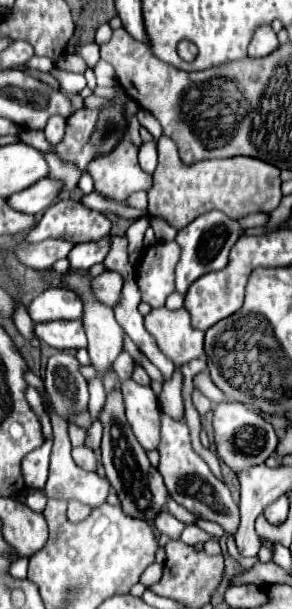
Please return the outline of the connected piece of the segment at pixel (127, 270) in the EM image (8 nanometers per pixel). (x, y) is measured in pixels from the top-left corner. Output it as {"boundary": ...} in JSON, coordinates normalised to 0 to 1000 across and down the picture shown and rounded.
{"boundary":[[[408,388],[380,391],[380,411],[360,424],[360,440],[408,447],[421,460],[449,460],[462,453],[455,437],[435,427],[435,391],[408,391]]]}

